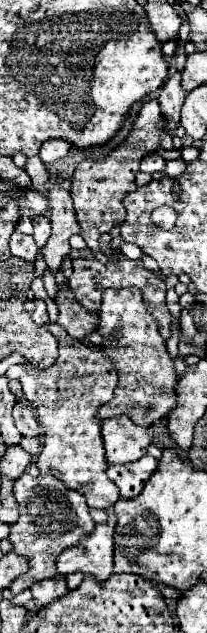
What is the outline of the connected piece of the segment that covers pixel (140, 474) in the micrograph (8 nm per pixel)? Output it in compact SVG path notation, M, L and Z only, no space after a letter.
M147 453L145 457L129 465L109 465L107 475L119 487L121 499L133 499L141 493L145 481L151 477L155 467L157 467L157 459Z

